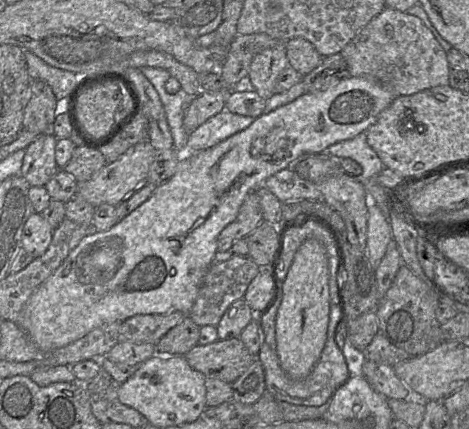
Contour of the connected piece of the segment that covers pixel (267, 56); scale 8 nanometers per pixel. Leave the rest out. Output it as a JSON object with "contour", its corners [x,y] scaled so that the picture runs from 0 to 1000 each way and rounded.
{"contour":[[[606,110],[567,114],[539,135],[525,200],[571,228],[582,219],[588,182],[612,154],[616,149]]]}

